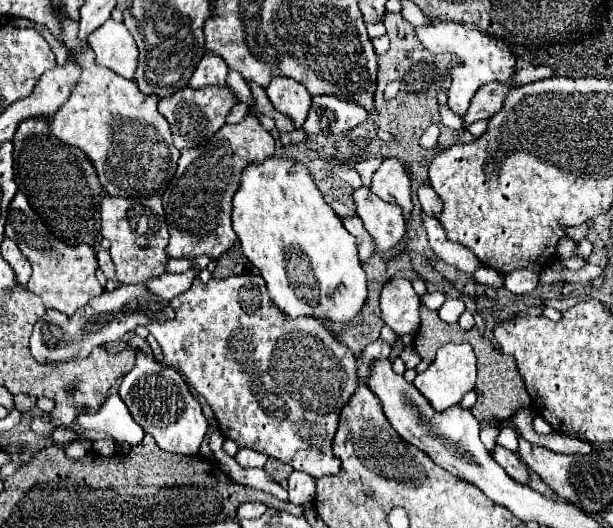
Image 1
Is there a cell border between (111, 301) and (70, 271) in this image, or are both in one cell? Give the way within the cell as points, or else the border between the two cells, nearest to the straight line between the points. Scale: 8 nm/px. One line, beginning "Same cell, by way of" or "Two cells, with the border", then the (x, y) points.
Two cells, with the border (46, 309), (55, 309), (59, 310), (59, 312), (64, 312), (66, 315), (73, 315), (93, 298), (98, 298), (104, 291)

